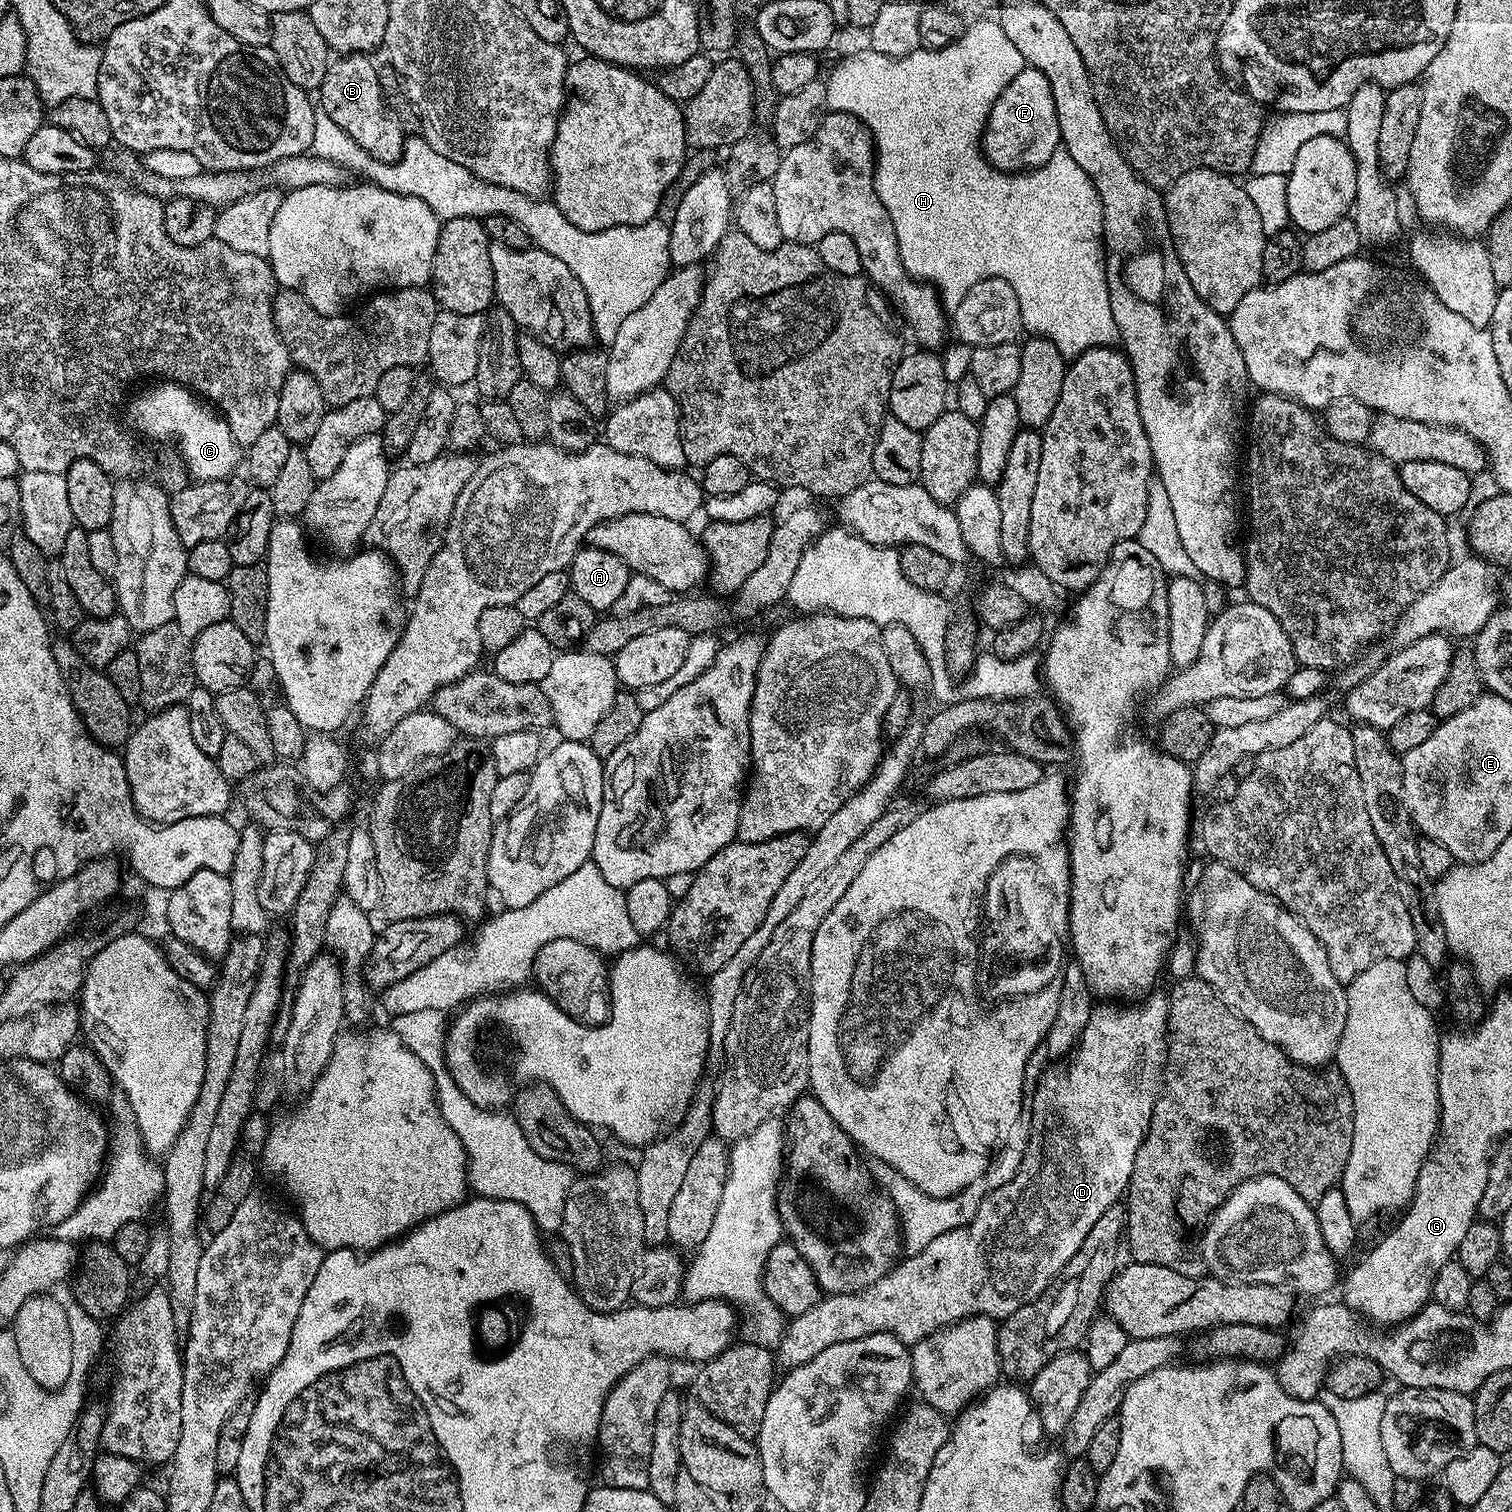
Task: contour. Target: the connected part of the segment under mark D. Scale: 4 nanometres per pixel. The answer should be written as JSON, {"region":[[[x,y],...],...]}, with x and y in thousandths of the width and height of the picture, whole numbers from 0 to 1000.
{"region":[[[767,655],[763,655],[761,657],[756,659],[753,663],[749,663],[748,665],[741,665],[738,663],[728,663],[723,666],[722,670],[721,671],[721,676],[718,676],[718,681],[716,681],[716,684],[714,685],[714,690],[713,692],[706,699],[705,703],[706,704],[704,706],[693,706],[690,710],[688,712],[688,715],[685,717],[685,723],[683,725],[683,738],[681,738],[682,746],[680,748],[680,757],[676,759],[676,763],[677,765],[675,767],[673,767],[672,770],[672,776],[671,776],[671,779],[668,779],[668,782],[667,783],[659,782],[658,784],[659,786],[657,787],[656,789],[654,790],[653,792],[650,792],[648,794],[648,797],[647,798],[647,803],[644,803],[644,806],[640,809],[639,811],[636,811],[634,813],[628,813],[628,816],[623,816],[623,819],[618,819],[618,821],[615,821],[615,824],[612,824],[609,827],[609,828],[606,828],[605,829],[601,829],[597,831],[591,838],[590,841],[587,842],[587,843],[584,844],[581,847],[581,848],[578,848],[578,851],[575,851],[575,852],[571,852],[569,854],[554,854],[552,856],[546,856],[542,860],[540,862],[540,863],[536,866],[533,866],[533,869],[530,869],[530,870],[523,871],[521,879],[518,879],[517,883],[516,884],[516,891],[515,892],[515,902],[517,905],[523,906],[524,905],[527,905],[528,903],[530,903],[533,901],[536,901],[536,898],[538,898],[541,896],[544,896],[544,893],[546,893],[546,890],[552,890],[554,888],[565,888],[567,885],[573,885],[575,882],[589,882],[591,885],[594,885],[599,890],[604,890],[608,888],[610,885],[612,885],[615,882],[618,882],[622,878],[624,878],[626,876],[632,876],[634,873],[638,873],[639,871],[642,870],[653,870],[658,873],[662,873],[667,871],[669,868],[672,868],[676,864],[679,864],[679,862],[682,862],[683,860],[685,860],[688,857],[689,855],[693,853],[696,848],[698,847],[698,845],[701,843],[701,841],[704,839],[705,837],[708,835],[708,832],[710,832],[710,829],[713,829],[713,824],[716,824],[716,821],[718,821],[718,816],[721,816],[721,813],[724,811],[724,808],[726,808],[726,806],[729,806],[729,803],[731,803],[731,800],[734,800],[734,798],[737,798],[739,795],[745,789],[746,788],[746,782],[747,782],[747,776],[750,774],[750,766],[753,766],[753,758],[755,758],[755,755],[757,755],[757,751],[759,749],[759,745],[761,745],[761,739],[762,739],[762,735],[763,734],[763,731],[765,731],[765,726],[767,724],[767,720],[769,719],[769,715],[770,713],[770,704],[772,702],[772,659]]]}

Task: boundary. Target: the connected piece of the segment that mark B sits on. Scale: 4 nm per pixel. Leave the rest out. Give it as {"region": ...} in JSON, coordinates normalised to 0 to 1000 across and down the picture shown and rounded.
{"region":[[[228,36],[220,39],[210,60],[211,71],[218,78],[221,78],[221,81],[224,81],[224,83],[226,83],[226,86],[229,86],[231,91],[234,91],[234,94],[242,99],[242,102],[253,108],[260,108],[267,103],[269,87],[265,85],[262,80],[264,79],[254,67],[249,43],[246,43],[243,40],[245,39],[241,36]]]}

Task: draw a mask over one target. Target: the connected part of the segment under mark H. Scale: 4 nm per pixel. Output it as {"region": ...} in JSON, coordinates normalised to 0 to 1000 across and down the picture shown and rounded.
{"region":[[[648,12],[641,15],[637,22],[625,32],[608,31],[606,34],[592,40],[585,40],[584,37],[571,36],[565,40],[562,40],[556,44],[550,52],[548,61],[548,67],[551,71],[558,71],[560,75],[567,77],[574,84],[577,89],[577,94],[579,99],[579,128],[586,139],[589,142],[589,147],[591,149],[591,155],[594,157],[595,172],[601,182],[608,187],[615,187],[616,190],[622,194],[622,198],[625,204],[629,205],[639,197],[642,189],[649,187],[652,184],[663,184],[671,189],[671,194],[673,194],[675,203],[675,214],[678,220],[683,222],[690,222],[704,237],[711,237],[722,230],[731,230],[740,226],[739,216],[737,216],[737,208],[734,208],[734,194],[733,194],[733,178],[731,177],[731,167],[730,165],[730,142],[729,134],[726,131],[726,126],[724,120],[708,104],[708,102],[700,99],[688,111],[684,111],[677,115],[665,115],[653,108],[649,100],[649,91],[651,84],[653,80],[657,67],[673,52],[673,49],[678,44],[676,36],[673,36],[673,30],[665,25],[665,20],[663,20],[661,15],[656,12]]]}

